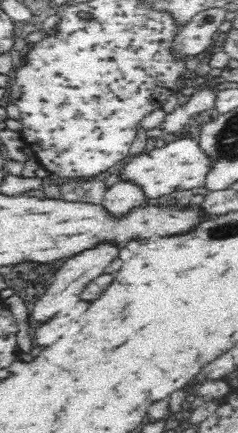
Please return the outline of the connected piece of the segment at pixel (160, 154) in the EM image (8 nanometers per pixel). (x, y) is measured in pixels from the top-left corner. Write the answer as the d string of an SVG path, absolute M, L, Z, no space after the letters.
M177 139L165 147L154 148L146 154L129 158L129 163L120 170L120 181L135 182L151 199L169 195L177 189L193 189L205 183L205 177L211 169L211 159L201 151L195 139Z

